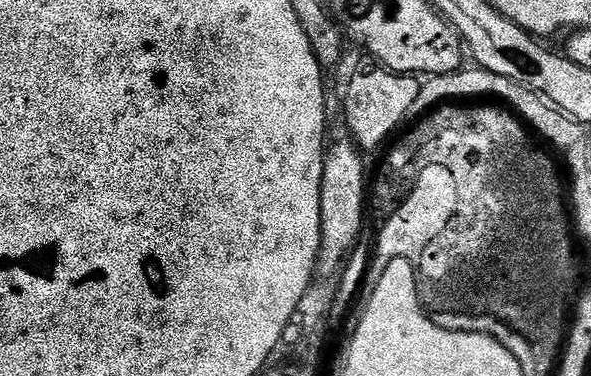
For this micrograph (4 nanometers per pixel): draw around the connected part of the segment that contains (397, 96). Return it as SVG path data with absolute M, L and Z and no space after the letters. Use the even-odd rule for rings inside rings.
M370 63L367 69L358 69L351 75L342 105L346 108L349 136L359 150L380 148L397 131L398 124L410 117L410 108L412 103L416 103L419 84L417 76L393 73L377 63Z

